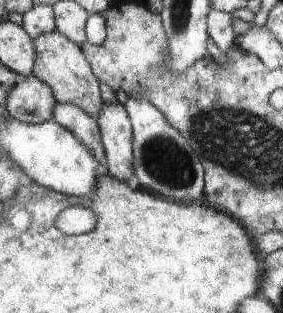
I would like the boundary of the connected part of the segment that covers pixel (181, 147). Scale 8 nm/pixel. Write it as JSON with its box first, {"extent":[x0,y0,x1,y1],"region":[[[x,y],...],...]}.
{"extent":[125,97,205,203],"region":[[[128,97],[125,107],[132,120],[134,168],[139,186],[179,203],[202,201],[205,194],[205,167],[186,137],[146,97]]]}

